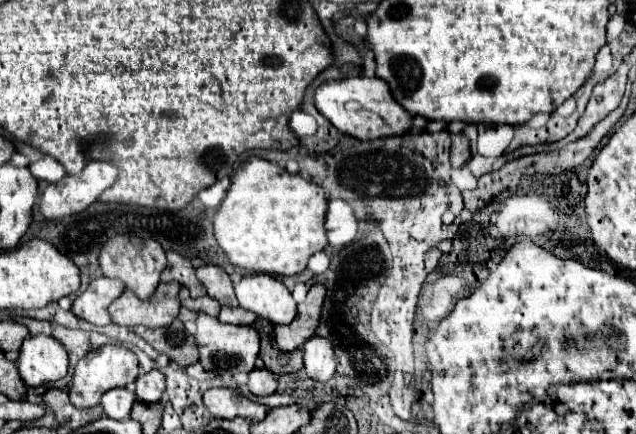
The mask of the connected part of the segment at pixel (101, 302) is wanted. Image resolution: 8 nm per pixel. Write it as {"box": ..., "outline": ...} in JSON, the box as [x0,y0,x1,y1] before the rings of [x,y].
{"box":[72,277,124,325],"outline":[[[98,277],[94,279],[84,293],[80,293],[72,303],[72,313],[84,321],[90,321],[94,325],[108,325],[108,305],[124,293],[122,283],[118,279],[106,279]]]}

